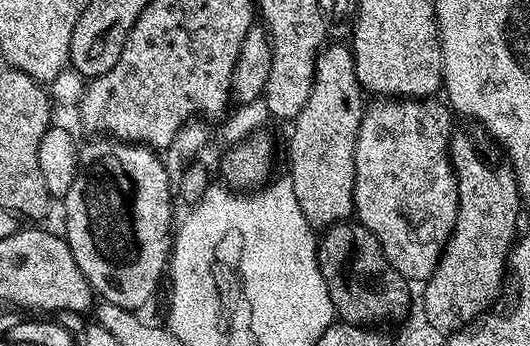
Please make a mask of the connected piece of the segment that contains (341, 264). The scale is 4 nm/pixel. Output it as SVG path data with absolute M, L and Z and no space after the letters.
M359 222L330 225L318 239L317 264L327 284L334 313L340 321L373 326L407 314L411 303L410 285L387 262L375 234Z

